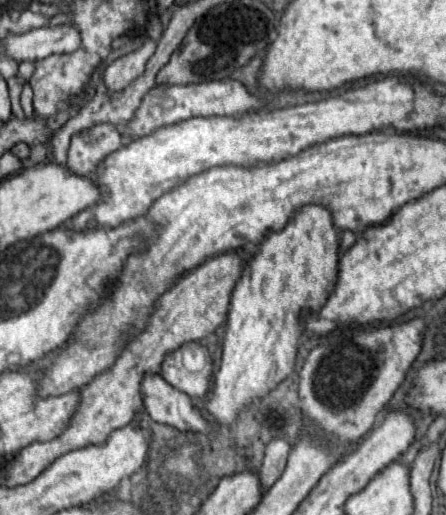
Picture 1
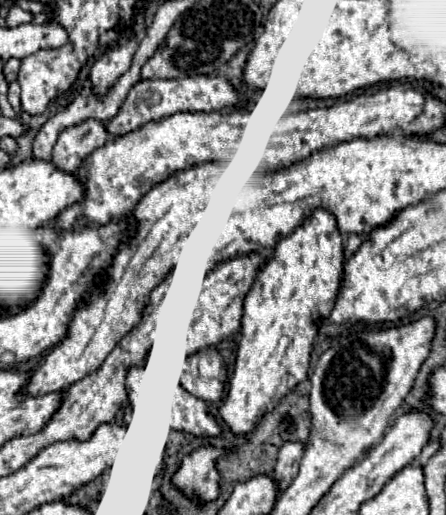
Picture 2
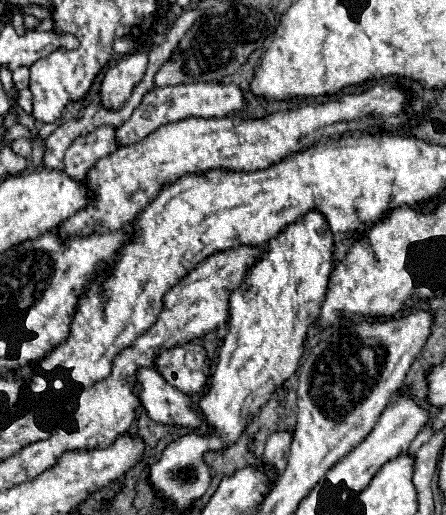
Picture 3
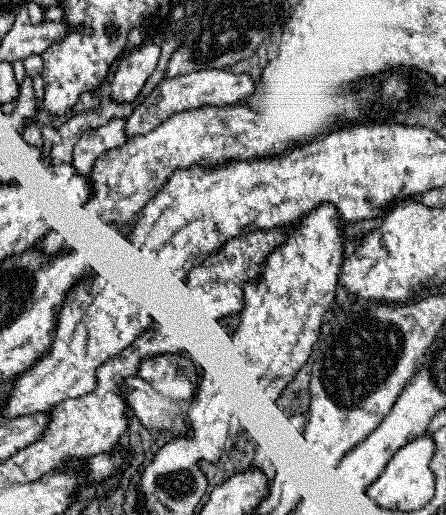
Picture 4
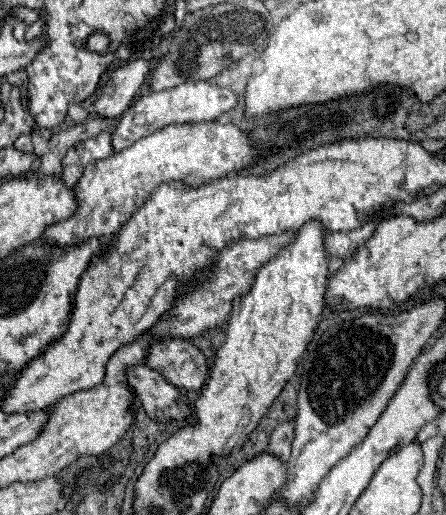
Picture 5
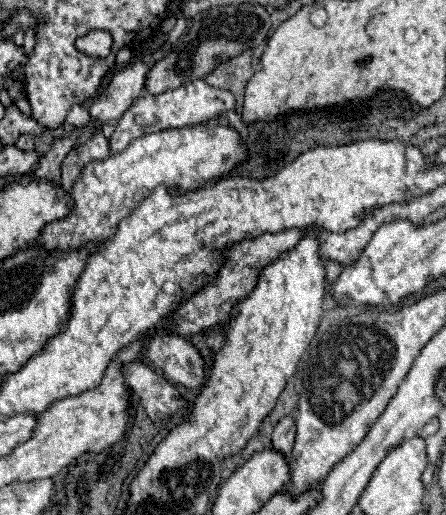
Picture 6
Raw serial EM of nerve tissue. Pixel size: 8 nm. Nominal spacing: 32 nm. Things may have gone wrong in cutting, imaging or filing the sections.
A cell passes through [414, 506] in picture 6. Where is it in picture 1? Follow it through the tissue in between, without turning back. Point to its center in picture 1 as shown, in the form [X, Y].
[383, 507]

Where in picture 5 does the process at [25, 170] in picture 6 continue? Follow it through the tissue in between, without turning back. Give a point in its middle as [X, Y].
[7, 163]

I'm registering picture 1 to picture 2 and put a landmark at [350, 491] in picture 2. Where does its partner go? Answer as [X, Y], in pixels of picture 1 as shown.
[337, 486]

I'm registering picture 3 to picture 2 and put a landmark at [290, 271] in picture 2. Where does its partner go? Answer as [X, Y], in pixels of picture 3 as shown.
[279, 267]

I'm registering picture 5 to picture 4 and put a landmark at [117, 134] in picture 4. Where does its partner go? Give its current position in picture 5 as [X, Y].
[106, 144]

